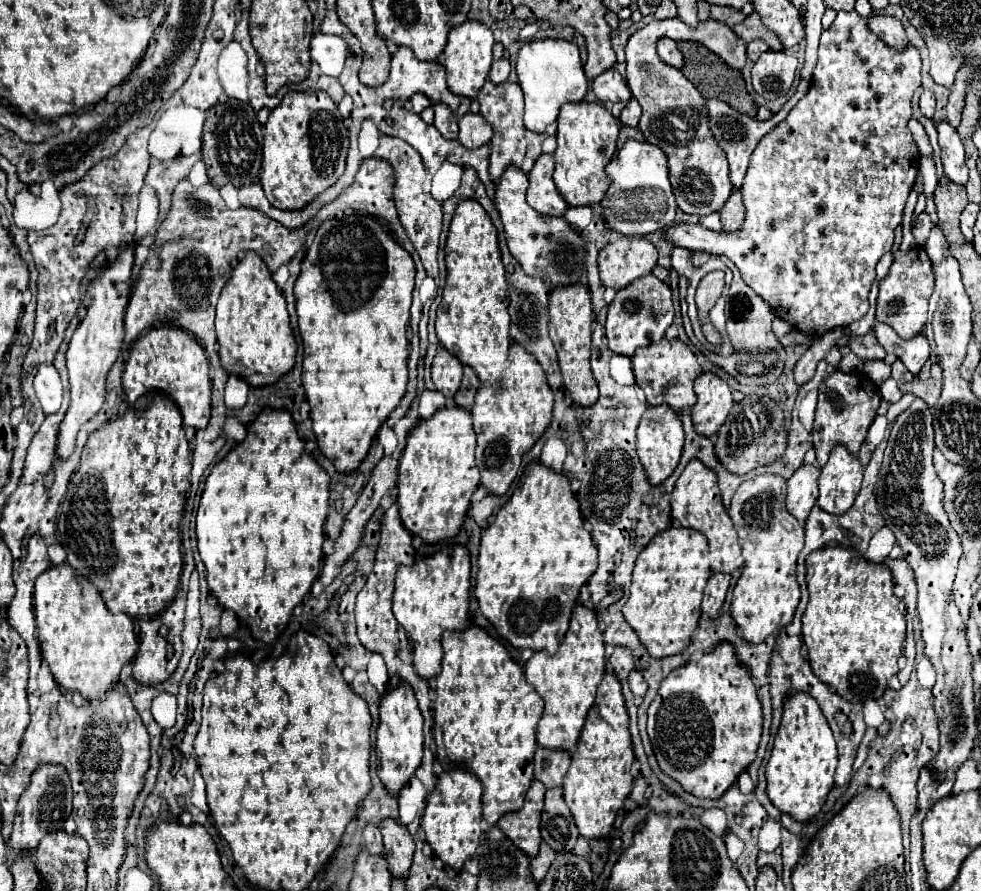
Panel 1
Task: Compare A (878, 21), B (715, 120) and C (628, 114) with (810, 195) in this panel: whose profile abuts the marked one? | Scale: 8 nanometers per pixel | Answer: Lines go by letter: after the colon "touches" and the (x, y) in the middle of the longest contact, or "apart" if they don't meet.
A: touches (883, 41)
B: touches (770, 131)
C: apart

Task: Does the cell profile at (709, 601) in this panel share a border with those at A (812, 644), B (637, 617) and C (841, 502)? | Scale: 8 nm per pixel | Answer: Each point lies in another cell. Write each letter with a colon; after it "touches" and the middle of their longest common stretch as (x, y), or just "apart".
A: apart
B: touches (703, 595)
C: apart

